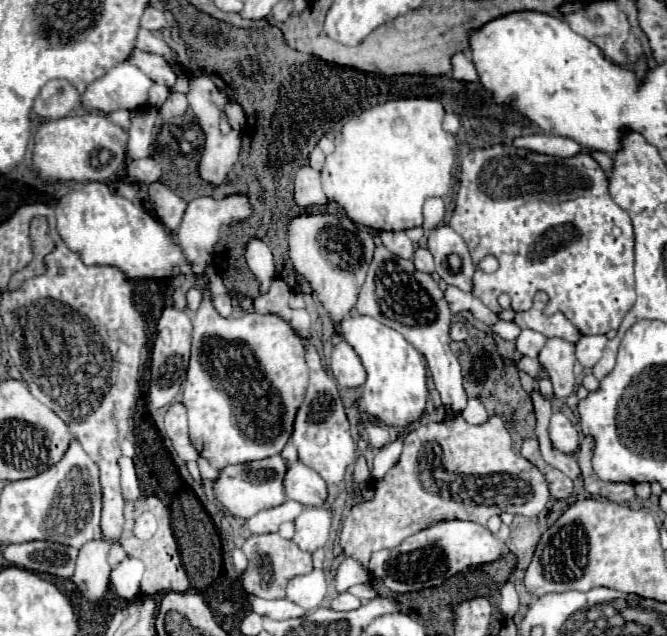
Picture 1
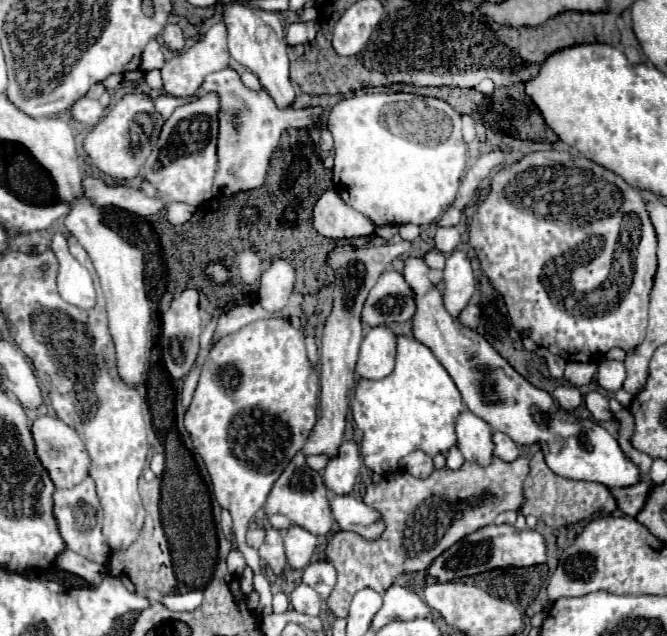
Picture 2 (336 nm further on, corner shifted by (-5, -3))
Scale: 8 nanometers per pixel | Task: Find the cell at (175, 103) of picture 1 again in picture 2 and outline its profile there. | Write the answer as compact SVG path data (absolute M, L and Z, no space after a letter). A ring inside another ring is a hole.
M218 22L190 50L186 50L180 56L168 60L164 64L164 68L160 70L162 72L162 80L164 80L164 92L170 94L170 96L176 96L176 98L188 98L188 96L198 94L200 84L202 84L202 80L204 80L206 74L222 70L222 68L228 66L230 54L228 54L226 40L228 40L228 28L226 28L224 22Z

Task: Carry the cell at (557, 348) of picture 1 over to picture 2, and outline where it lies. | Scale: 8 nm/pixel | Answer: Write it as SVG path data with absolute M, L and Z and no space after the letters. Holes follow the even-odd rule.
M590 390L586 396L584 396L584 402L586 402L586 408L590 410L590 414L596 418L596 420L612 420L612 412L608 408L608 400L596 392L596 390Z

